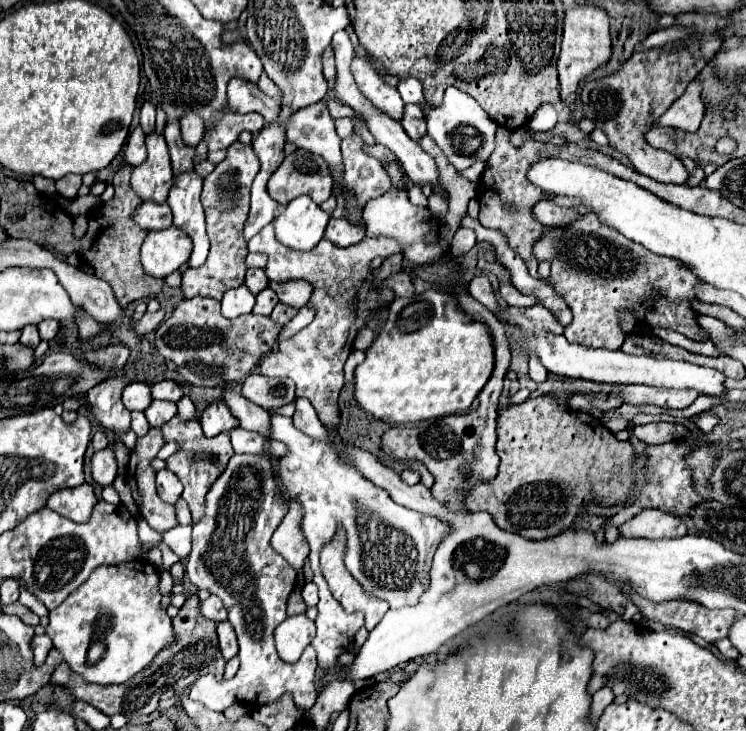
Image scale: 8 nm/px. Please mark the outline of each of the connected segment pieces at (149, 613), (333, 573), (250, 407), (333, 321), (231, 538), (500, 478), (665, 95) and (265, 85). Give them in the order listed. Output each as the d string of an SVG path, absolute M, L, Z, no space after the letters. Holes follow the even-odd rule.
M142 558L116 566L100 566L60 608L50 612L46 634L72 672L92 684L124 684L146 668L162 648L176 642L172 618L160 606L158 580L156 566L148 560L144 564ZM96 644L100 644L102 654L90 656Z
M336 536L332 544L326 544L320 552L320 568L324 574L324 580L328 582L328 588L332 596L342 604L343 609L362 610L366 614L366 628L372 630L386 614L388 604L370 592L364 592L360 584L348 576L348 570L344 568L344 536Z
M224 390L224 402L232 410L232 414L240 420L240 426L246 430L254 430L262 434L266 440L270 440L270 412L264 408L258 408L250 400L246 400L242 394L234 390Z
M274 224L264 226L252 240L248 240L250 252L264 252L268 254L266 274L270 280L288 282L304 278L312 282L314 292L310 298L310 306L316 308L316 318L304 330L300 330L294 338L282 340L278 350L266 354L260 362L260 372L264 376L280 376L292 378L296 382L296 396L306 398L316 408L322 424L340 424L338 416L338 394L344 386L344 362L352 352L352 342L358 330L364 324L370 324L374 318L380 318L380 326L388 318L388 308L376 300L376 294L382 286L388 286L396 292L396 296L412 296L414 286L406 272L398 272L384 280L380 286L374 284L374 274L378 270L370 268L370 260L384 254L400 252L400 244L392 238L370 238L362 240L360 244L340 248L334 246L330 240L322 238L322 242L310 252L296 252L284 244L280 244L274 236Z
M260 452L260 454L234 454L234 456L230 458L226 470L218 476L218 480L212 484L212 488L210 488L208 494L206 494L206 508L204 508L202 520L198 520L196 524L192 524L192 528L194 528L194 530L192 530L192 552L190 552L188 564L186 564L188 580L190 580L196 588L204 588L204 590L208 590L210 594L216 594L216 596L224 602L224 608L228 610L228 622L234 626L234 632L236 632L236 636L238 636L238 646L240 646L240 652L238 652L238 656L240 656L240 670L238 670L238 674L236 674L234 678L229 680L223 679L219 682L215 679L213 674L206 674L202 676L202 678L198 678L196 684L190 688L190 694L188 694L188 696L190 696L192 700L198 700L198 702L206 704L206 708L210 708L210 710L214 710L214 712L224 712L228 706L232 706L232 704L236 704L236 702L240 702L240 704L250 704L250 706L256 706L256 704L258 704L258 706L262 706L262 704L272 704L272 702L276 702L276 700L278 700L282 694L286 694L286 692L290 692L294 704L296 704L300 710L306 712L306 710L310 710L310 708L314 706L314 702L316 702L316 698L318 698L316 684L314 684L314 678L316 678L316 651L314 648L311 645L307 646L296 664L288 664L288 662L280 660L278 654L276 654L276 648L274 648L274 628L286 618L286 600L288 600L288 594L294 590L294 584L296 584L296 570L294 570L276 550L272 550L272 546L270 546L270 538L272 538L274 530L280 526L280 522L282 522L282 518L286 516L286 512L288 512L288 502L284 500L284 496L282 496L282 492L280 492L278 480L276 480L276 476L274 476L272 458L268 456L268 452Z
M538 396L536 400L530 398L520 406L508 406L506 410L500 410L496 422L498 422L496 450L500 456L498 474L492 482L476 482L476 486L472 486L466 492L464 506L470 512L486 510L488 514L492 514L492 520L498 524L498 528L506 532L514 532L530 540L556 536L572 526L582 506L592 504L594 486L596 486L596 504L600 504L602 508L622 504L626 500L626 492L634 488L632 464L636 462L636 456L632 444L616 440L616 436L602 422L598 424L598 420L592 414L574 412L558 406L550 396Z
M682 14L676 18L674 26L692 28L690 36L698 38L702 44L690 44L684 46L678 42L668 42L664 46L654 46L642 52L636 52L628 62L622 64L622 68L596 82L586 82L580 92L582 100L582 112L586 118L594 120L598 128L606 130L610 146L624 152L632 166L658 182L670 182L670 184L686 184L688 170L684 164L666 150L654 150L644 142L644 134L650 130L650 124L660 118L676 98L682 96L688 82L698 76L698 72L706 64L706 52L712 56L720 48L718 34L730 22L718 14ZM678 56L678 58L672 58ZM690 58L690 62L688 62Z
M266 72L260 76L260 80L258 80L258 88L264 92L264 94L268 94L270 98L276 98L276 100L280 100L280 90L274 86L274 82L266 76Z

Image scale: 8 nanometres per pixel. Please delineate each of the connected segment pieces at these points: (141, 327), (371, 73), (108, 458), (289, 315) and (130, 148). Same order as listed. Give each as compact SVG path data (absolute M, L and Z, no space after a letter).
M160 308L158 312L154 312L154 314L146 312L146 314L142 316L142 320L136 322L136 332L138 332L138 334L148 334L148 332L156 330L162 320L164 320L164 310L162 310L162 308Z
M354 58L354 62L352 62L352 76L354 76L356 84L360 86L360 92L372 102L372 106L376 110L384 112L386 116L396 118L396 122L402 120L404 102L402 102L396 86L386 84L376 74L376 70L366 66L366 62L360 60L360 58Z
M112 448L94 452L94 456L92 456L92 478L96 484L100 484L100 486L112 484L116 478L116 470L118 470L118 466L116 466L116 458L114 458Z
M281 302L275 306L270 318L280 324L287 324L298 312L298 309L287 306Z
M134 128L134 132L130 134L130 140L128 140L128 146L124 150L124 156L126 160L132 164L132 166L138 166L146 160L146 146L144 146L144 132L142 128Z

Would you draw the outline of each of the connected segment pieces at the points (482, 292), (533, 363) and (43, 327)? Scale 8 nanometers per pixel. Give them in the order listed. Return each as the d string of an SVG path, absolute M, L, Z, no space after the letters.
M474 278L468 290L470 290L470 296L476 298L480 304L484 304L490 312L498 312L498 302L496 302L496 296L488 278Z
M531 353L529 356L529 376L537 384L541 384L547 380L548 371L539 362L535 354Z
M42 320L38 324L38 330L40 330L42 340L52 340L60 330L60 322L58 320Z

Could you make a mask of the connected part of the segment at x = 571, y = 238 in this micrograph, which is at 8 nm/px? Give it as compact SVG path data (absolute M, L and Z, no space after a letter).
M594 212L586 214L582 220L574 222L572 226L546 228L544 236L534 244L534 254L536 254L538 262L552 260L552 274L550 274L552 286L564 296L564 300L572 308L574 320L572 320L572 324L564 327L563 332L569 342L582 344L586 348L618 350L624 340L624 332L620 330L618 312L624 308L632 308L638 322L644 322L650 328L670 328L692 340L700 340L700 336L704 336L704 330L696 322L696 312L690 306L690 298L696 296L696 284L700 284L702 280L696 278L678 260L652 254L650 250L628 240L614 228L608 228L604 222L600 222L594 216Z

